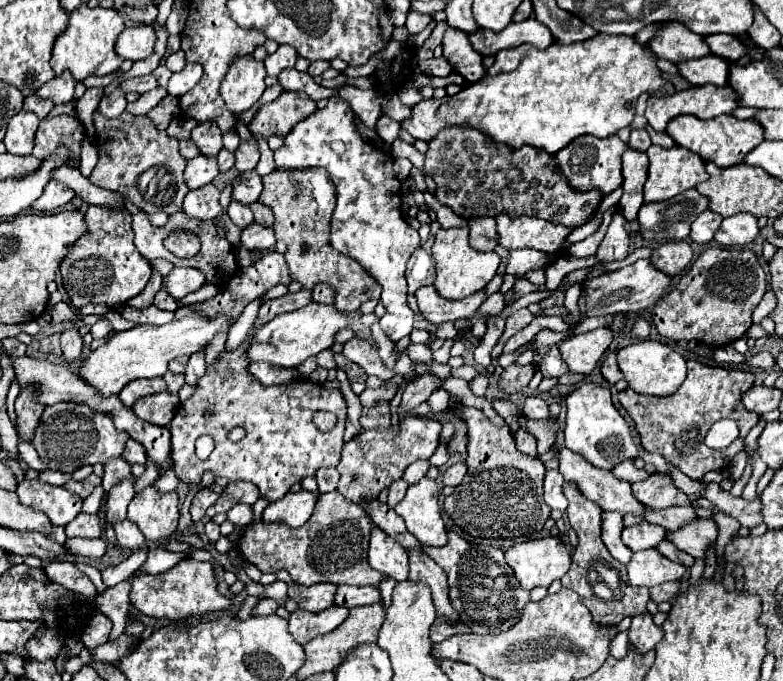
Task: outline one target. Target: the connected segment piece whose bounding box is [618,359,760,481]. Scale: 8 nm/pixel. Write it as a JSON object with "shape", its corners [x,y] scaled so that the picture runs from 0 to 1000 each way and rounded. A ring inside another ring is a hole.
{"shape":[[[879,527],[879,554],[871,568],[856,583],[830,583],[815,580],[807,571],[797,571],[789,577],[789,589],[802,604],[802,609],[812,621],[812,633],[817,636],[820,656],[833,665],[843,665],[856,683],[866,686],[881,703],[894,706],[899,695],[914,692],[920,686],[930,686],[940,665],[950,659],[950,642],[955,633],[968,621],[971,612],[953,604],[948,595],[948,577],[963,565],[963,551],[940,542],[922,542],[922,539],[904,539],[894,530]],[[920,615],[937,615],[945,630],[945,642],[927,659],[914,662],[899,653],[899,642],[909,621]]]}

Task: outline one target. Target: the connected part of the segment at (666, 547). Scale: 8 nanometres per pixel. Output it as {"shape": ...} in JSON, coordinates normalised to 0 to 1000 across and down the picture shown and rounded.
{"shape":[[[848,791],[845,797],[840,797],[838,806],[840,806],[851,821],[856,821],[856,824],[866,824],[866,827],[871,827],[874,833],[884,833],[884,827],[886,827],[886,818],[876,815],[874,809],[866,809],[866,806],[863,806],[858,797],[853,797],[851,791]]]}

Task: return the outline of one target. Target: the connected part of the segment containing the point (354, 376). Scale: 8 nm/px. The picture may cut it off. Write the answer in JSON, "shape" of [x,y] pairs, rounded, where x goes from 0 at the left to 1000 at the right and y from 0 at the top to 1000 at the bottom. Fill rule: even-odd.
{"shape":[[[437,518],[429,521],[429,533],[432,533],[432,539],[434,539],[437,545],[442,545],[442,551],[444,551],[447,559],[460,559],[460,562],[467,559],[467,548],[465,548],[465,542],[462,542],[460,536],[444,530]]]}

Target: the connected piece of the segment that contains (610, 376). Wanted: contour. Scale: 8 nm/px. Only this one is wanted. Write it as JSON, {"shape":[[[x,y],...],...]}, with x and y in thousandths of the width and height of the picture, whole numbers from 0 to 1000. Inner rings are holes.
{"shape":[[[779,518],[779,521],[774,524],[774,530],[769,533],[766,548],[769,548],[769,554],[771,554],[779,565],[784,565],[787,559],[794,557],[794,545],[792,545],[789,536],[787,536],[787,518]]]}

